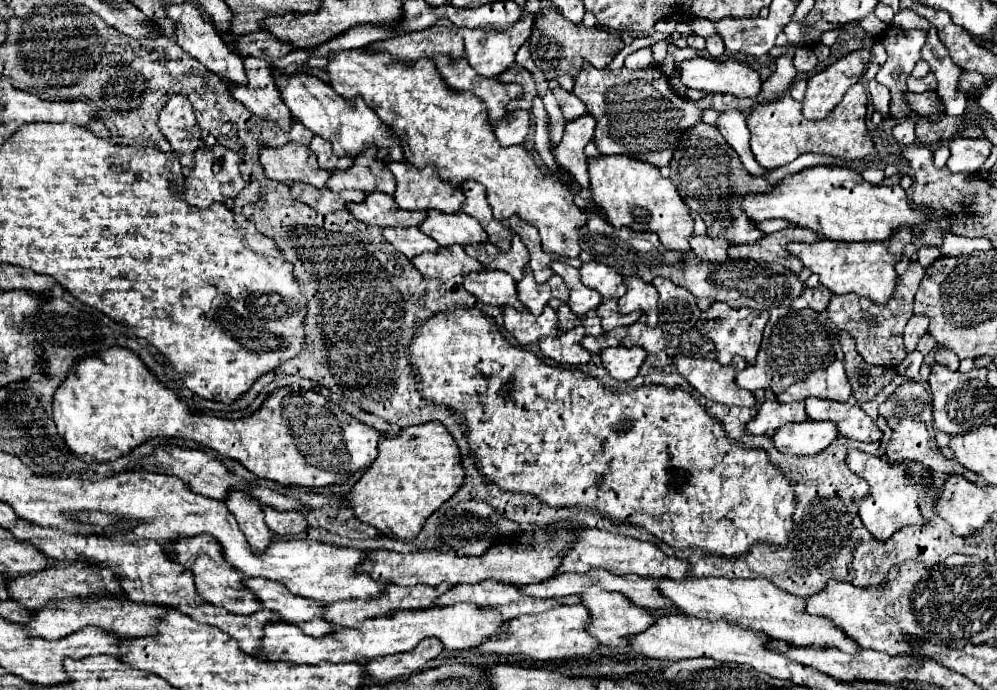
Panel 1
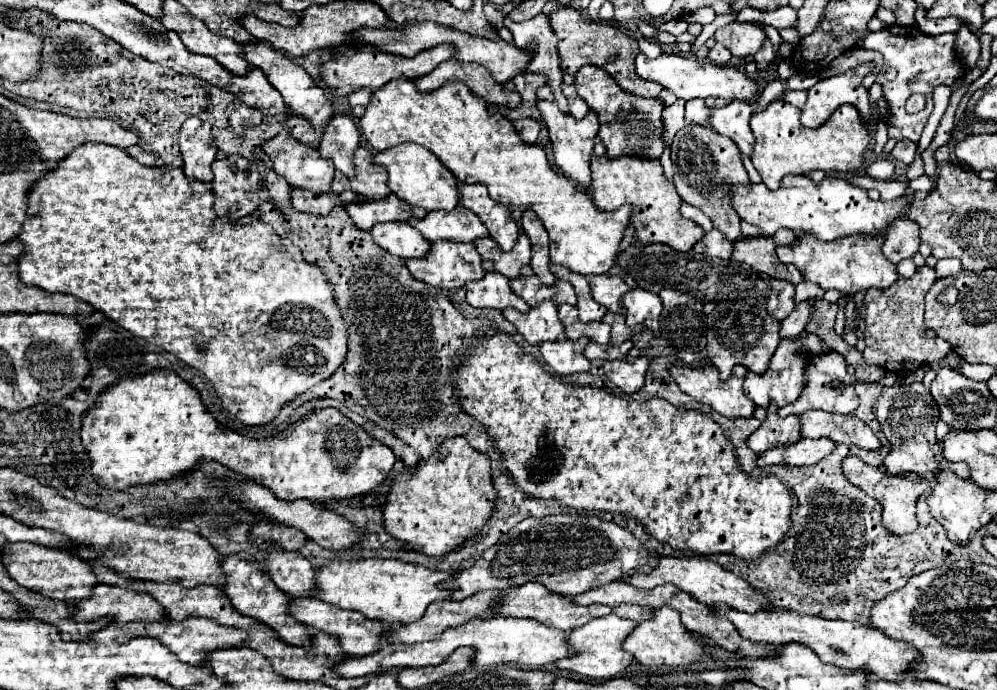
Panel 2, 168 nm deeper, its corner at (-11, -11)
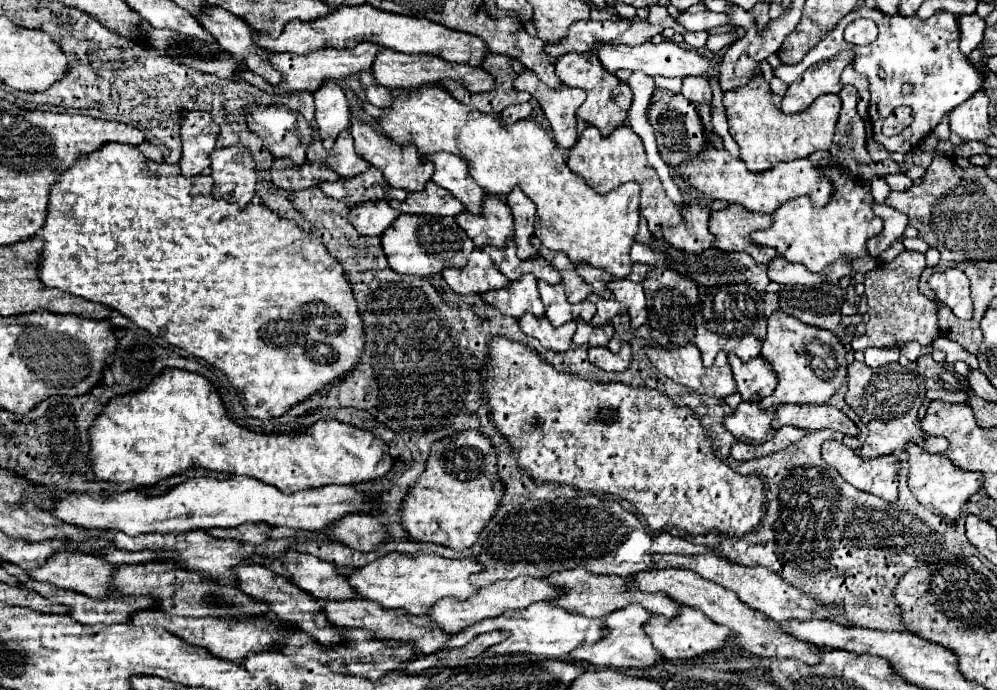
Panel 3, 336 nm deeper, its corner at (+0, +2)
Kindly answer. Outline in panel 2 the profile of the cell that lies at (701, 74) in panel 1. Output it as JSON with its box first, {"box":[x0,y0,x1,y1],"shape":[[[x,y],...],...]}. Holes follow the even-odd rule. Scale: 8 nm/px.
{"box":[636,53,756,101],"shape":[[[662,53],[656,59],[648,59],[646,55],[636,57],[636,75],[644,81],[660,83],[662,87],[670,89],[682,99],[708,99],[708,97],[722,97],[722,99],[740,99],[740,101],[752,101],[756,99],[756,83],[746,77],[744,71],[732,69],[732,67],[718,67],[710,63],[708,59],[696,59],[690,55],[674,55],[674,53]]]}

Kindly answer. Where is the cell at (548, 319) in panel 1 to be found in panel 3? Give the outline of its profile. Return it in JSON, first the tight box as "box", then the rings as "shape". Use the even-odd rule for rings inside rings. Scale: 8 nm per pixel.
{"box":[481,274,545,320],"shape":[[[531,274],[523,276],[521,280],[511,282],[507,288],[485,292],[481,298],[487,304],[495,306],[499,312],[513,316],[515,320],[519,320],[527,312],[533,316],[545,314],[545,308],[537,290],[537,278]]]}

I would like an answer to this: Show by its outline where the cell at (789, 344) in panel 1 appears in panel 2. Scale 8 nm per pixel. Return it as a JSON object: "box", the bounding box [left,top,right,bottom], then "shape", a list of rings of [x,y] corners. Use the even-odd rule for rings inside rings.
{"box":[744,335,826,407],"shape":[[[804,335],[804,337],[794,337],[794,339],[782,339],[772,361],[770,361],[770,367],[764,375],[756,375],[752,371],[746,373],[746,379],[744,379],[744,393],[758,405],[758,407],[768,407],[770,401],[774,401],[778,407],[784,407],[792,401],[796,401],[802,393],[802,387],[804,387],[804,369],[806,369],[806,363],[810,359],[810,353],[822,353],[826,351],[822,341],[818,341],[818,337],[814,335]]]}

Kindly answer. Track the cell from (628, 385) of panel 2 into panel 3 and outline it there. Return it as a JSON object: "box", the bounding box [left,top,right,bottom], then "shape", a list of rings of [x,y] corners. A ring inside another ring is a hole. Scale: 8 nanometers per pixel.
{"box":[589,344,631,372],"shape":[[[621,344],[621,350],[613,354],[609,348],[589,348],[589,360],[607,372],[625,372],[631,364],[631,346]]]}

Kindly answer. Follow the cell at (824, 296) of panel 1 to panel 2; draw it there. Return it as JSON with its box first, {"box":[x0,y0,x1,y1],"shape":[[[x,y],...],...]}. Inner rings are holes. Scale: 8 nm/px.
{"box":[780,301,812,339],"shape":[[[806,301],[798,303],[796,309],[788,315],[788,319],[780,323],[780,337],[782,339],[798,337],[804,331],[806,323],[810,321],[810,313],[812,313],[812,309],[810,309],[810,305]]]}

